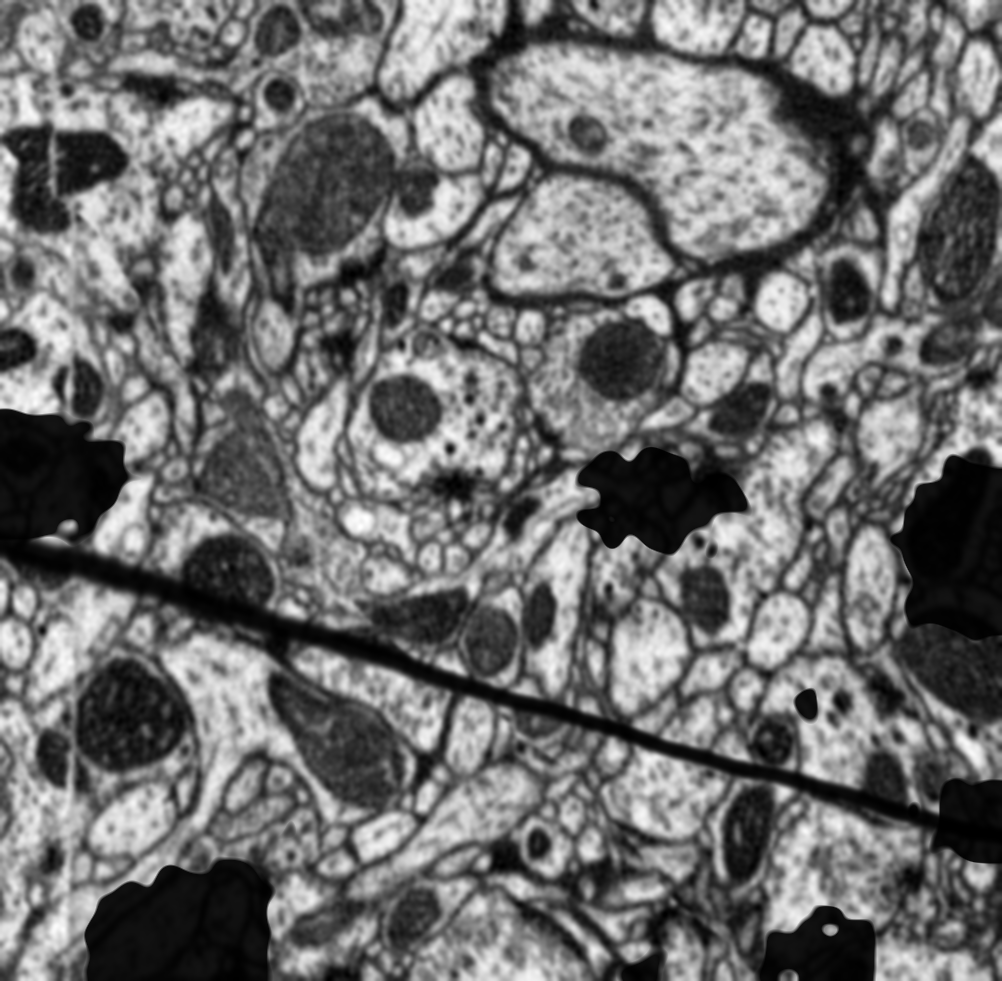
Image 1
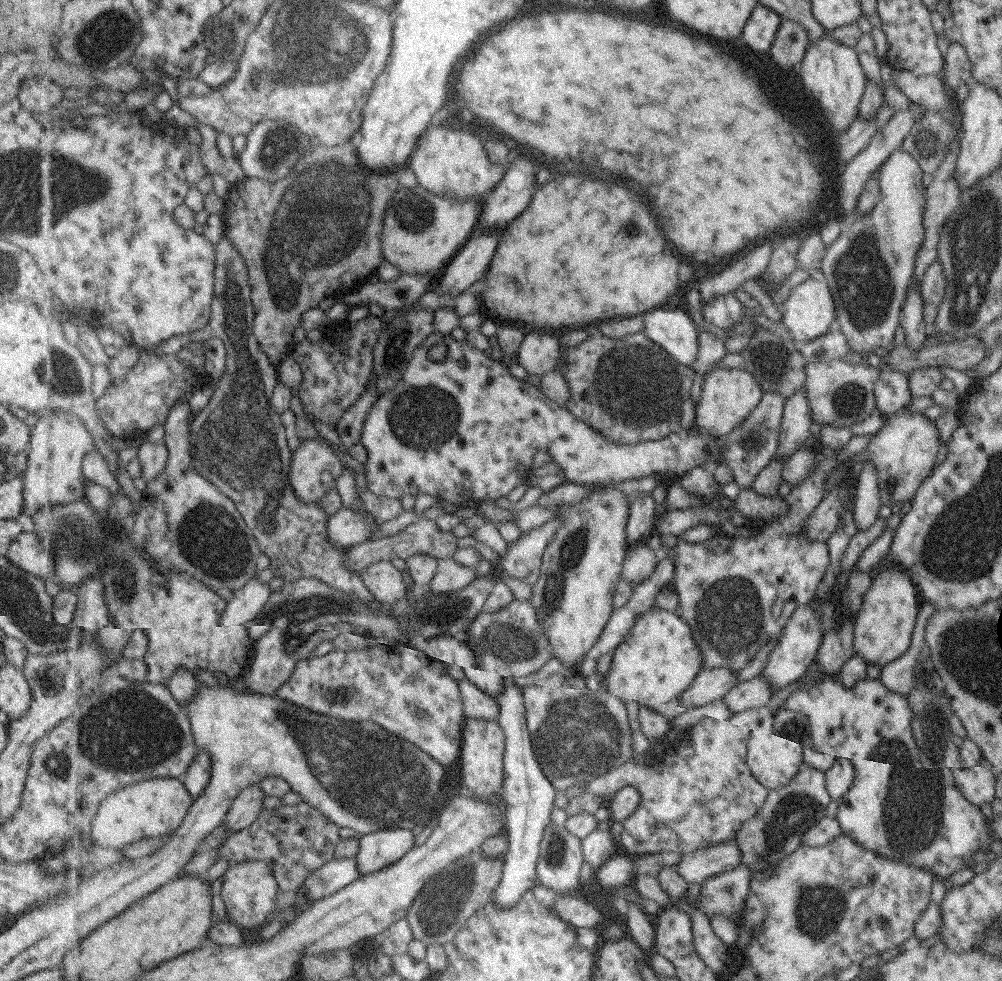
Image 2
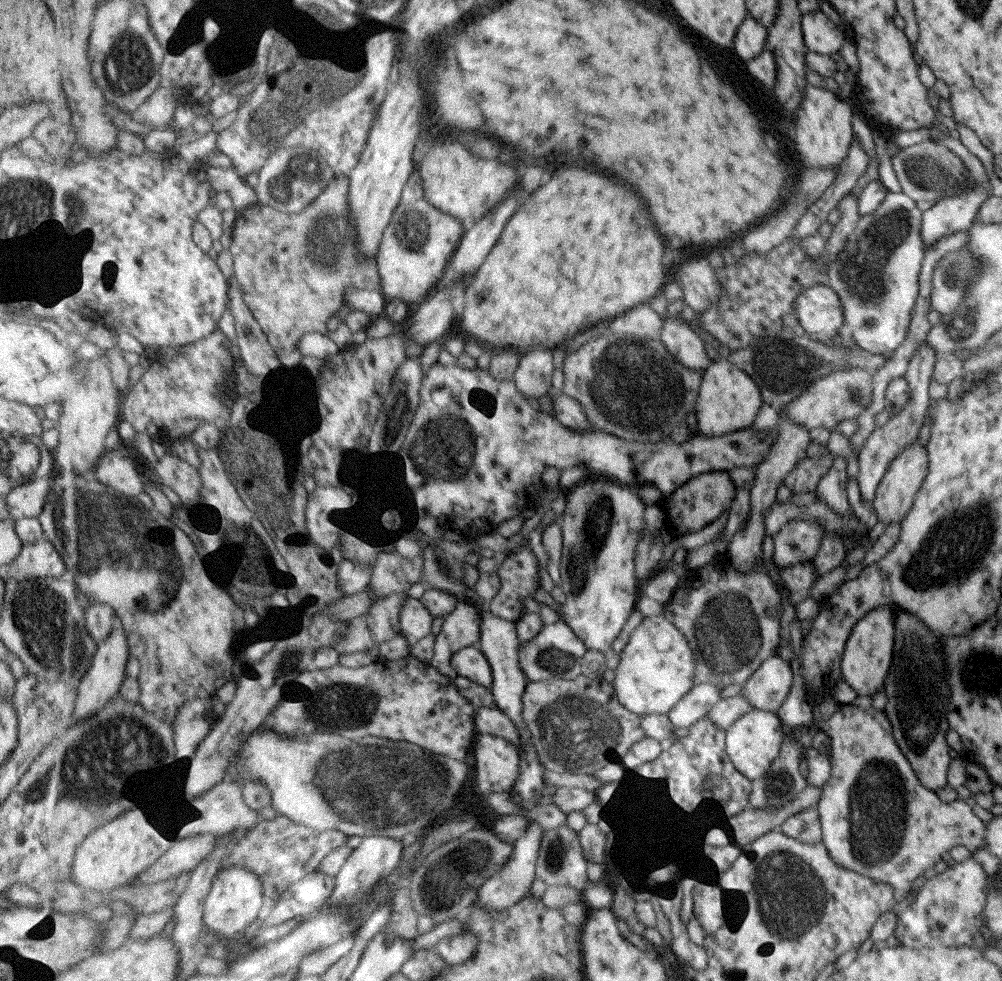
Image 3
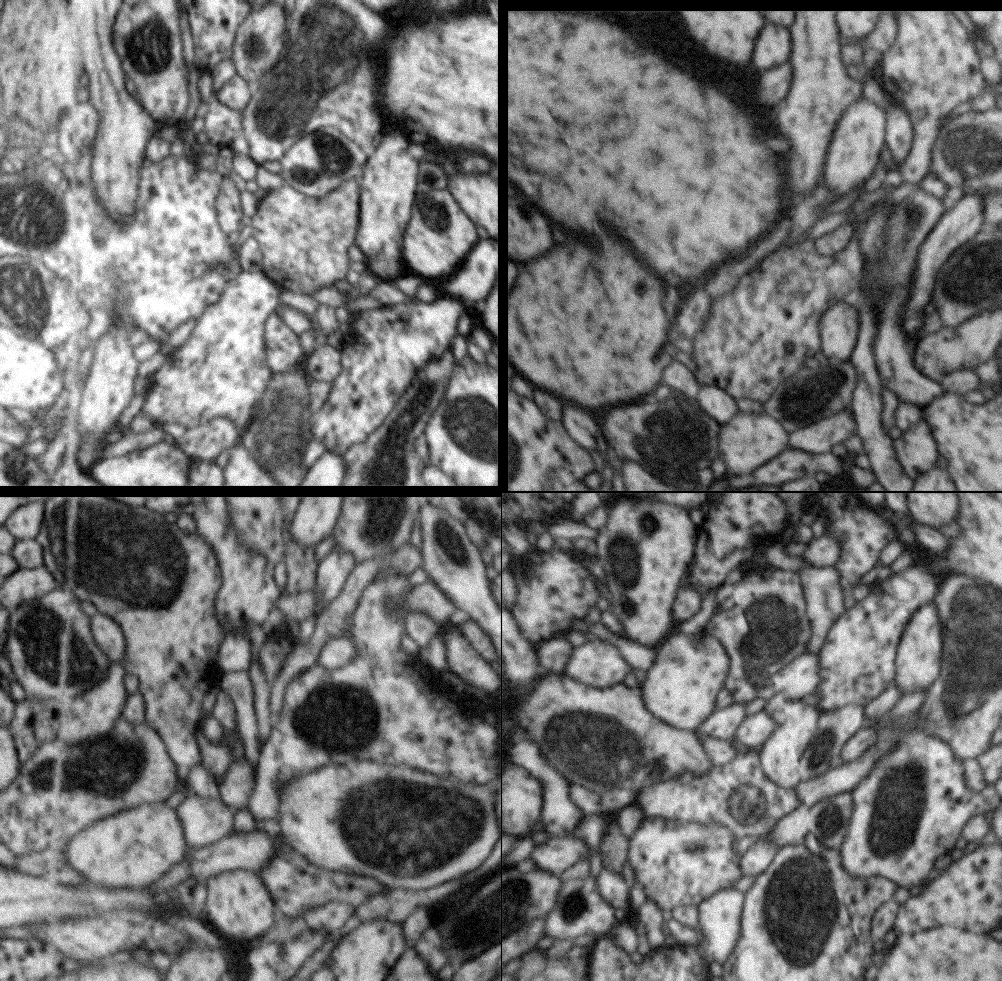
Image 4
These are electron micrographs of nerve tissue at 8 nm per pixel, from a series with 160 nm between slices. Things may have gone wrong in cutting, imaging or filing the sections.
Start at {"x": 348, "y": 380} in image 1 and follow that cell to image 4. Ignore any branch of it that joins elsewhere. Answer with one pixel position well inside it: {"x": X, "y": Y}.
{"x": 320, "y": 510}

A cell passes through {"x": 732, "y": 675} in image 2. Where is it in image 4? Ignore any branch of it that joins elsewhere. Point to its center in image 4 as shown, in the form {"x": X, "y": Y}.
{"x": 723, "y": 724}

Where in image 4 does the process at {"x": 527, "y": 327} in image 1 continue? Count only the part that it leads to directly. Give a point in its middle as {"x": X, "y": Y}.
{"x": 581, "y": 425}

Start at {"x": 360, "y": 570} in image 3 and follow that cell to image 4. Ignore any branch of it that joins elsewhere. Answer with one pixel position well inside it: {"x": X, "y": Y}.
{"x": 333, "y": 574}

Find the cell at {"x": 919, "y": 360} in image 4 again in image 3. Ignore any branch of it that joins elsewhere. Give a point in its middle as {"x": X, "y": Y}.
{"x": 999, "y": 296}

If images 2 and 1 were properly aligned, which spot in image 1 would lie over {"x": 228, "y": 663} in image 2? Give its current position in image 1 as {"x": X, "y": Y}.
{"x": 243, "y": 635}

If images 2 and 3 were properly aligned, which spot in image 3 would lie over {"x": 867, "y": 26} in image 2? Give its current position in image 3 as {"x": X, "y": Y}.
{"x": 848, "y": 59}

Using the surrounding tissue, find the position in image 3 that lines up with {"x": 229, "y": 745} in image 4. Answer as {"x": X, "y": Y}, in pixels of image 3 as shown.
{"x": 235, "y": 738}

